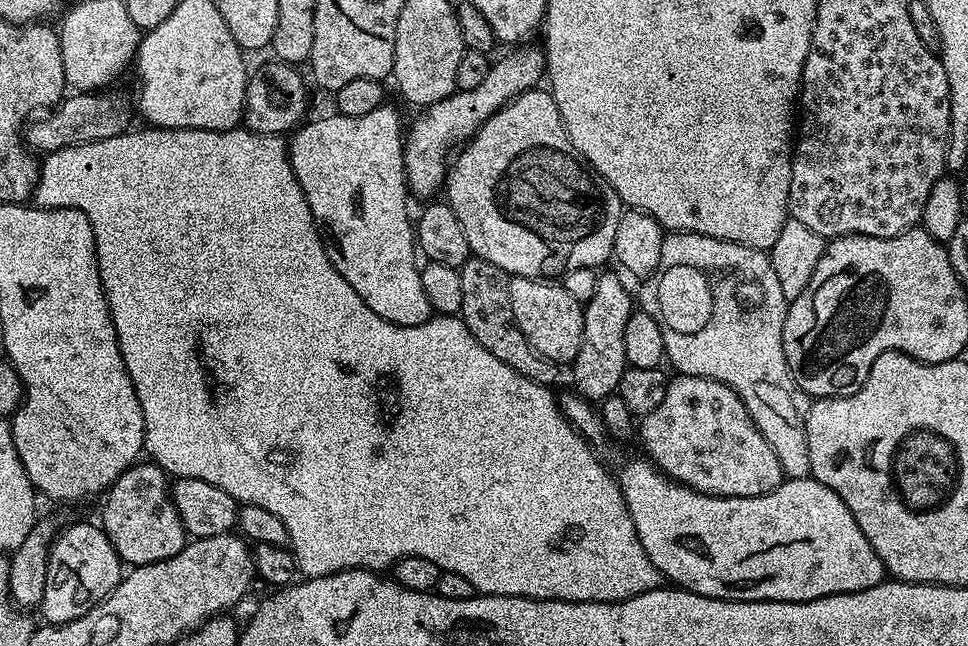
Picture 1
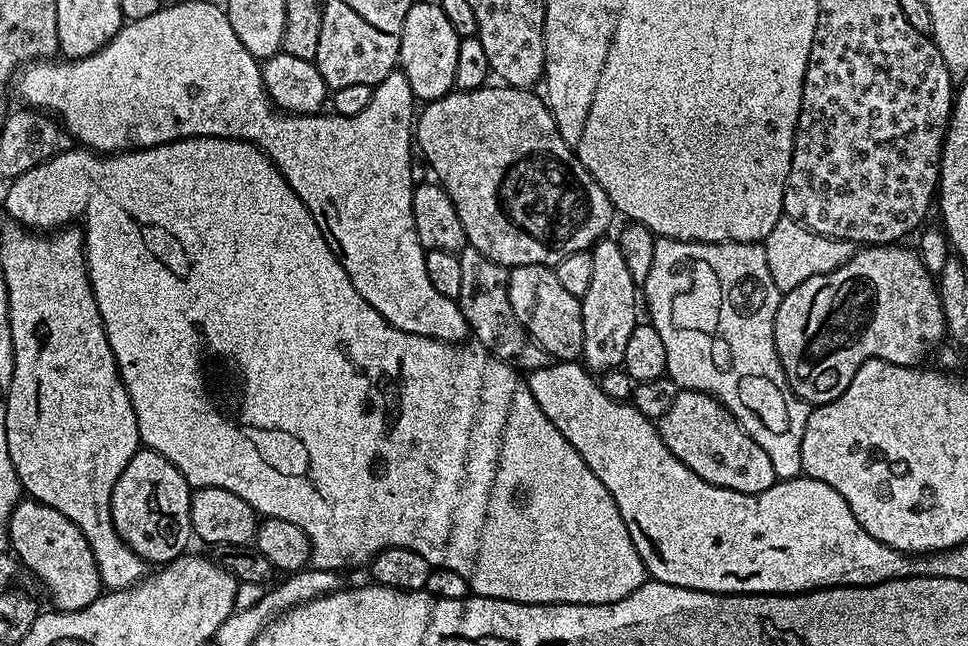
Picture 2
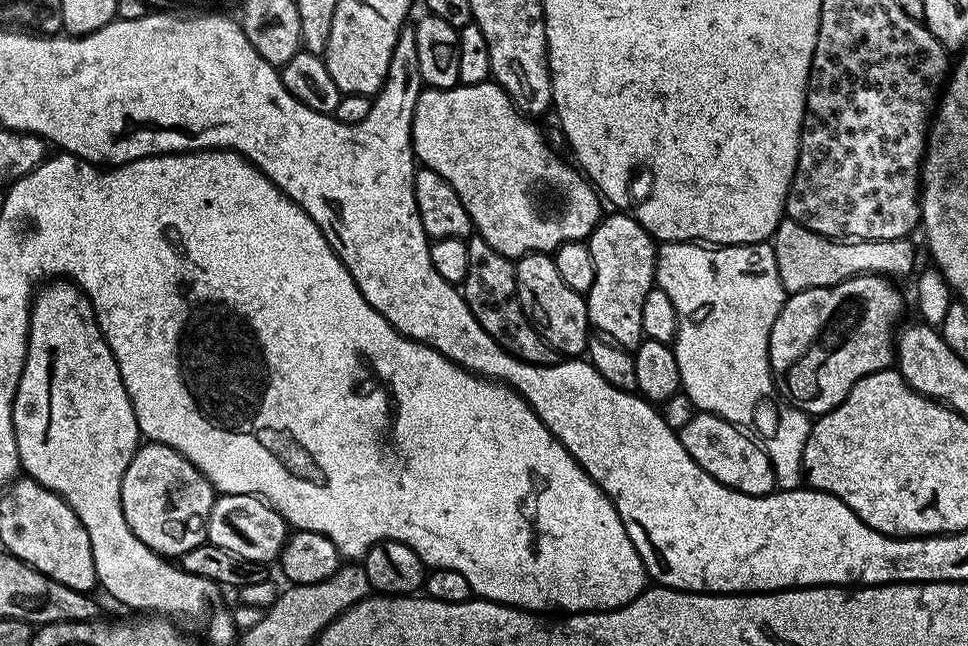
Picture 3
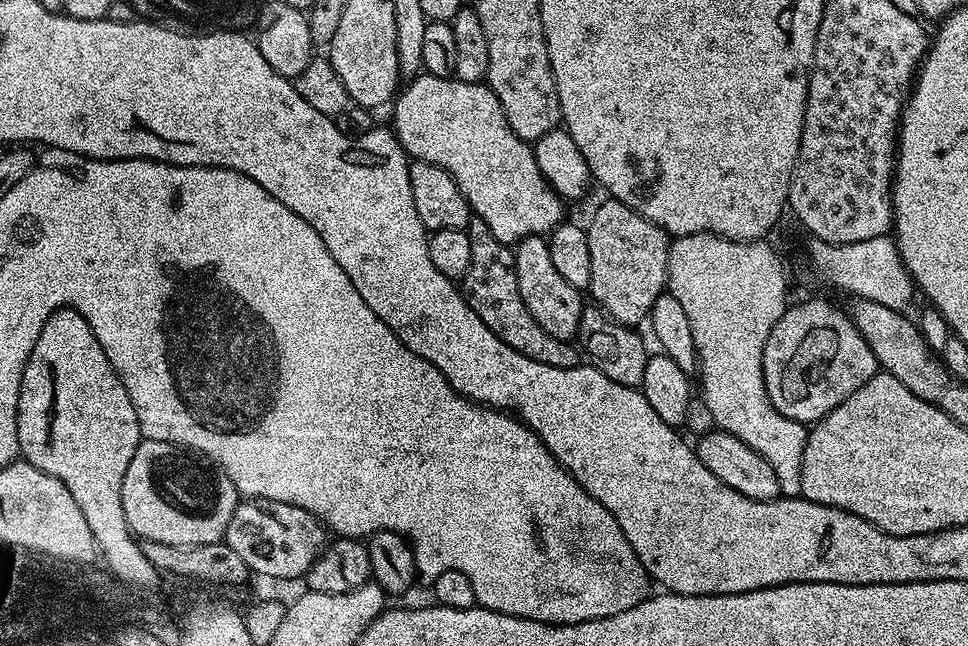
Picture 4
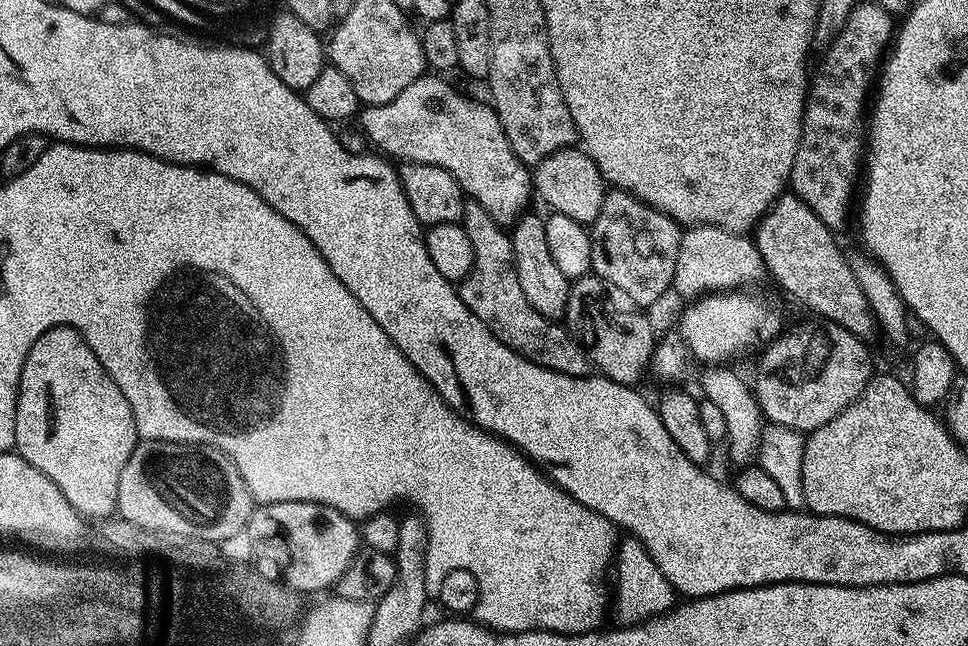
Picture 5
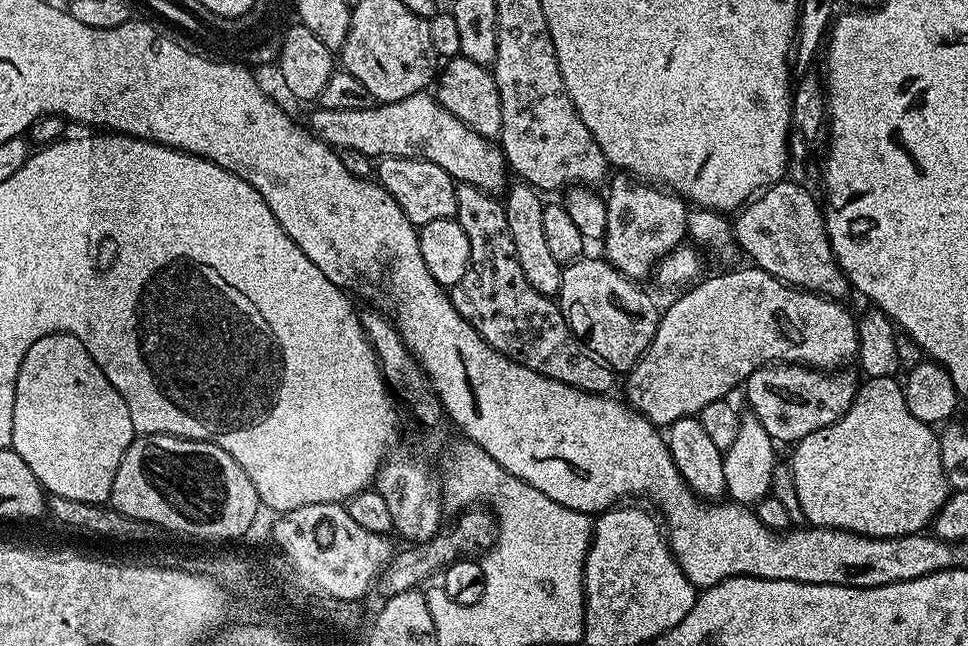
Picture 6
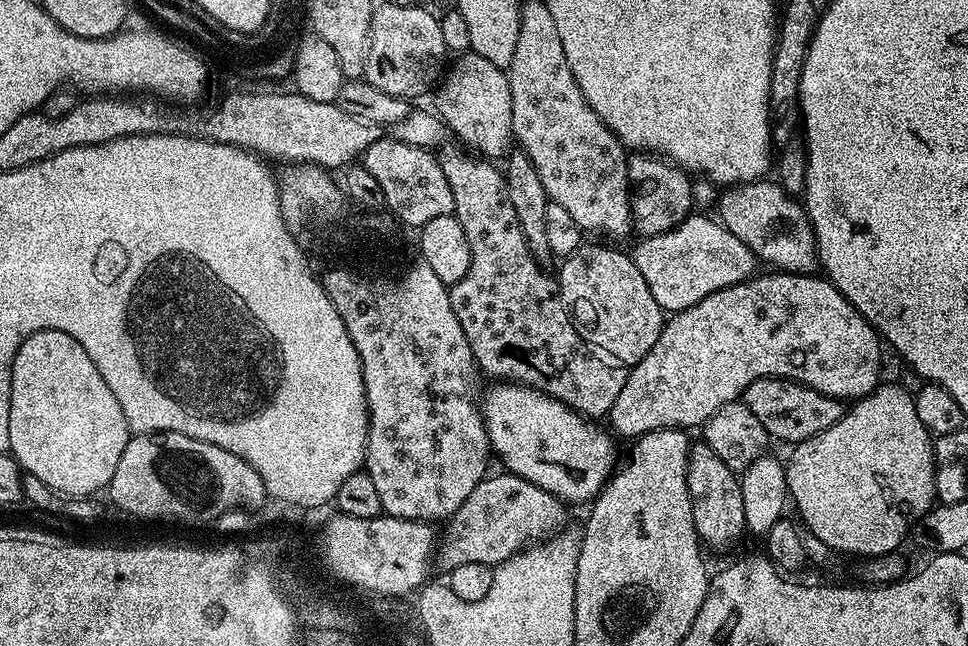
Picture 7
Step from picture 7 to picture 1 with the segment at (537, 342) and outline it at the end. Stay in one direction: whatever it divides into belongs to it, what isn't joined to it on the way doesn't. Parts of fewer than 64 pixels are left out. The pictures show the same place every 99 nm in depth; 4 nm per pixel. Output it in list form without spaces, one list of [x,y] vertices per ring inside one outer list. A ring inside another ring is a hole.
[[[471,255],[460,267],[460,277],[462,278],[462,306],[458,315],[470,330],[470,334],[474,334],[474,338],[482,342],[482,346],[486,346],[486,350],[490,350],[490,354],[494,354],[498,362],[506,362],[510,370],[518,370],[518,374],[533,380],[535,384],[555,385],[555,380],[562,372],[561,365],[538,354],[534,346],[530,346],[526,334],[522,334],[522,330],[514,322],[514,310],[510,306],[508,273],[494,266],[494,262],[486,262],[481,256]]]

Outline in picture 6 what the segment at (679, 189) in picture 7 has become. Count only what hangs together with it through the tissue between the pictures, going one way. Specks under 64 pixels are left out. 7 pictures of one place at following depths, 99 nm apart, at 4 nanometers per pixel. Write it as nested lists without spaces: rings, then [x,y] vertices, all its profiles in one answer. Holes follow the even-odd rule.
[[[616,174],[611,177],[612,185],[606,193],[606,230],[602,239],[603,255],[609,264],[615,266],[622,274],[631,280],[643,281],[643,276],[651,277],[655,273],[658,263],[664,256],[685,243],[688,236],[689,205],[671,190],[665,190],[651,182],[633,178],[628,174]]]

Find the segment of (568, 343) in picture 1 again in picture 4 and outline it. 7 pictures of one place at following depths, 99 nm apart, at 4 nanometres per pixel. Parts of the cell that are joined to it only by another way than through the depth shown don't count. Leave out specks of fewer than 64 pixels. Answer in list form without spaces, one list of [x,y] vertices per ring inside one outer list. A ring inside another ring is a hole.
[[[531,236],[521,240],[515,245],[516,253],[516,277],[518,278],[518,290],[522,294],[522,302],[526,302],[526,310],[534,314],[534,322],[546,330],[546,334],[559,340],[571,341],[580,331],[580,315],[584,313],[586,301],[583,300],[581,289],[570,286],[562,274],[558,274],[557,268],[554,267],[554,261],[550,259],[550,246],[544,236]]]

